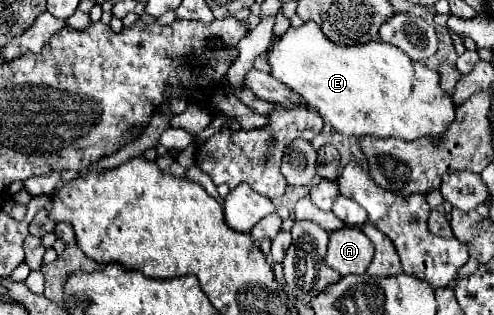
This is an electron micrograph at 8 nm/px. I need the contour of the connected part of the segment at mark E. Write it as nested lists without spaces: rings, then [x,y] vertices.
[[[305,22],[301,28],[289,28],[281,38],[277,38],[273,44],[271,44],[271,50],[269,50],[269,64],[271,64],[271,74],[275,78],[279,78],[285,86],[289,86],[291,90],[295,90],[297,94],[303,96],[303,100],[307,102],[309,108],[317,110],[319,116],[329,122],[339,134],[343,136],[375,136],[375,138],[401,138],[401,140],[417,140],[417,138],[439,138],[445,128],[449,128],[449,124],[455,120],[455,104],[451,100],[451,96],[447,92],[443,92],[443,88],[439,86],[439,72],[437,70],[431,70],[427,68],[425,64],[421,62],[413,62],[405,52],[401,52],[399,48],[387,44],[387,42],[367,42],[367,44],[357,44],[357,46],[339,46],[339,44],[333,44],[323,32],[321,28],[315,24],[315,22]]]

